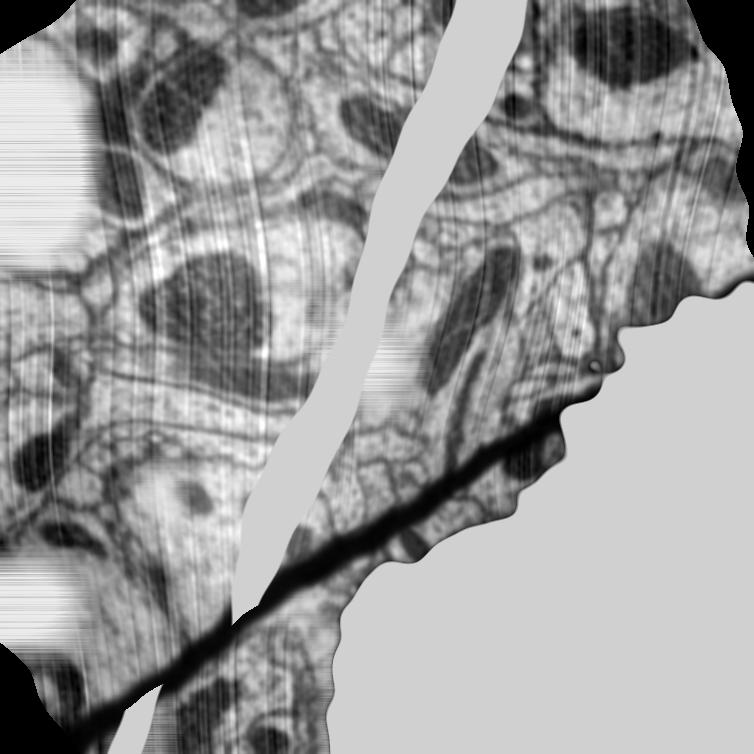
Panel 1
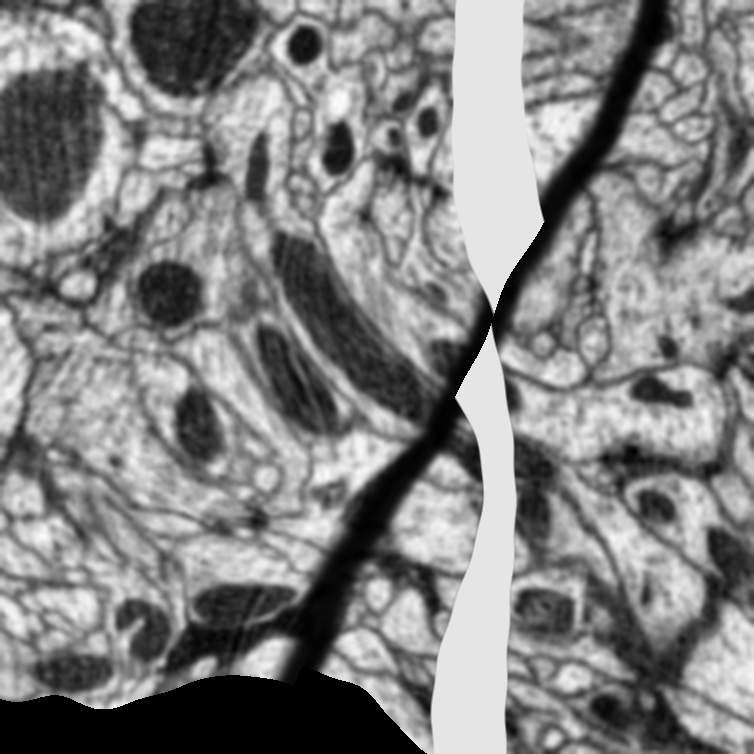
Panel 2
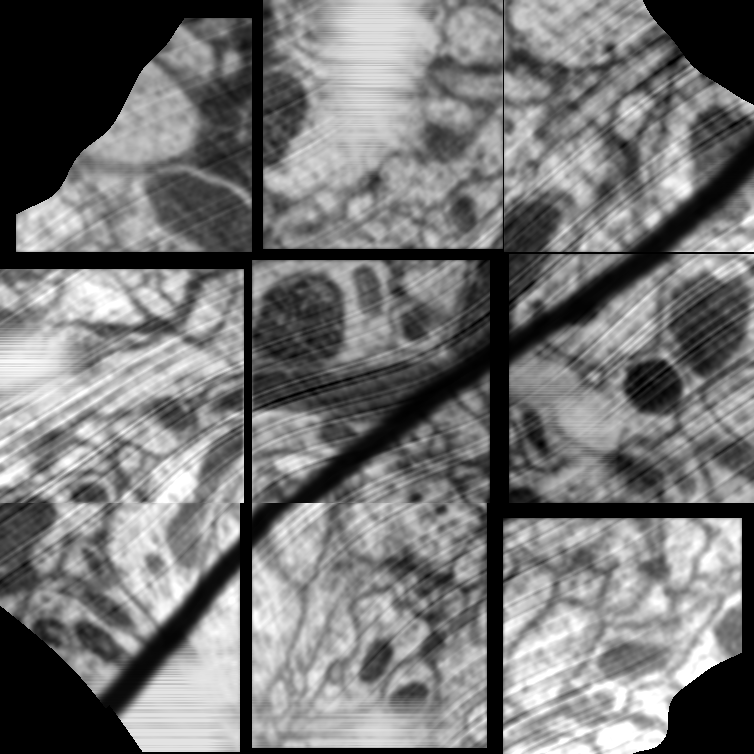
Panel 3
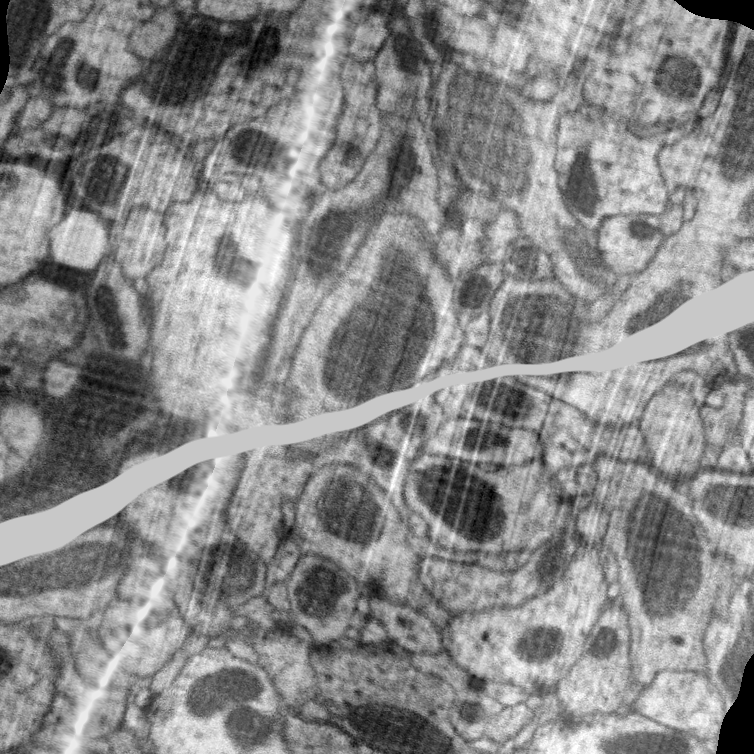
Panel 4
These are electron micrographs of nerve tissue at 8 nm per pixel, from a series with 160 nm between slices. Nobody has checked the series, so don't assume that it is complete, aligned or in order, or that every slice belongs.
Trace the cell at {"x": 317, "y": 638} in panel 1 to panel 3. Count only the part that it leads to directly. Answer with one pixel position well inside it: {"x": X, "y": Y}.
{"x": 338, "y": 566}

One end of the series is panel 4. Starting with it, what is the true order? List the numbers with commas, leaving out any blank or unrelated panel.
4, 2, 3, 1

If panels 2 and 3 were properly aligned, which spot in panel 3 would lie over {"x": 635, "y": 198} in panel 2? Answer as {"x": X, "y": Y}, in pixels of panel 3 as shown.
{"x": 288, "y": 619}

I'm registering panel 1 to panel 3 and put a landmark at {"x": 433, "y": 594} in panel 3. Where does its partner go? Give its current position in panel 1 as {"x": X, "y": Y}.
{"x": 326, "y": 636}

